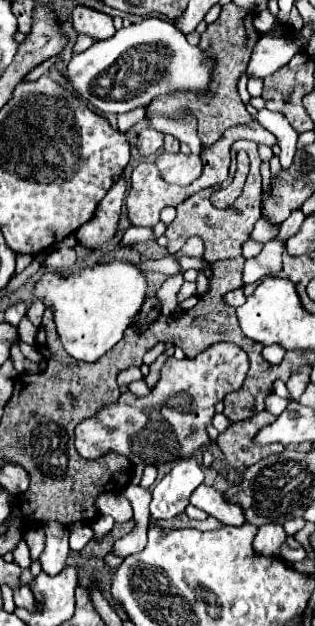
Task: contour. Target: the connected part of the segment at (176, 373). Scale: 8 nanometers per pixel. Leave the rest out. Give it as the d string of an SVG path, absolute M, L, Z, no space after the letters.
M231 342L213 344L195 358L169 358L161 370L161 380L145 398L135 398L131 392L125 392L119 402L83 420L75 428L75 448L87 460L117 452L127 456L135 466L159 466L191 458L201 448L211 446L207 426L211 426L215 416L215 404L229 392L241 388L247 370L247 354Z

